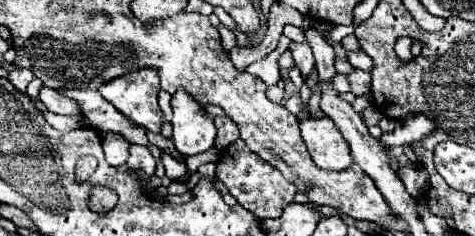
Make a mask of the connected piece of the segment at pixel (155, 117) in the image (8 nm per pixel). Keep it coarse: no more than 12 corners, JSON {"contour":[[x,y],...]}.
{"contour":[[143,68],[115,77],[99,93],[131,123],[159,133],[160,79]]}

